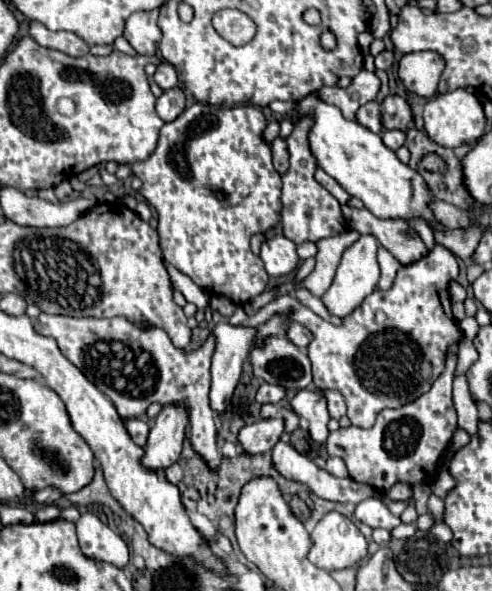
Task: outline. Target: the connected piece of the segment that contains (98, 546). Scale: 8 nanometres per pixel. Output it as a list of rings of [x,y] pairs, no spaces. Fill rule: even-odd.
[[[83,513],[75,523],[75,527],[77,527],[79,547],[83,555],[95,561],[111,563],[119,569],[127,565],[129,561],[127,543],[115,531],[111,531],[105,523],[101,523],[97,515]]]

